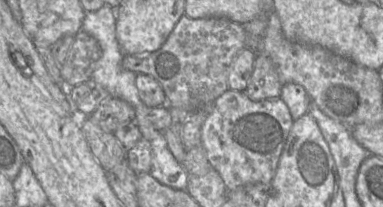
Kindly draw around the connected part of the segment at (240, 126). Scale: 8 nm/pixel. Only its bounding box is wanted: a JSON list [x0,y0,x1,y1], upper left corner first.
[201,90,293,191]

